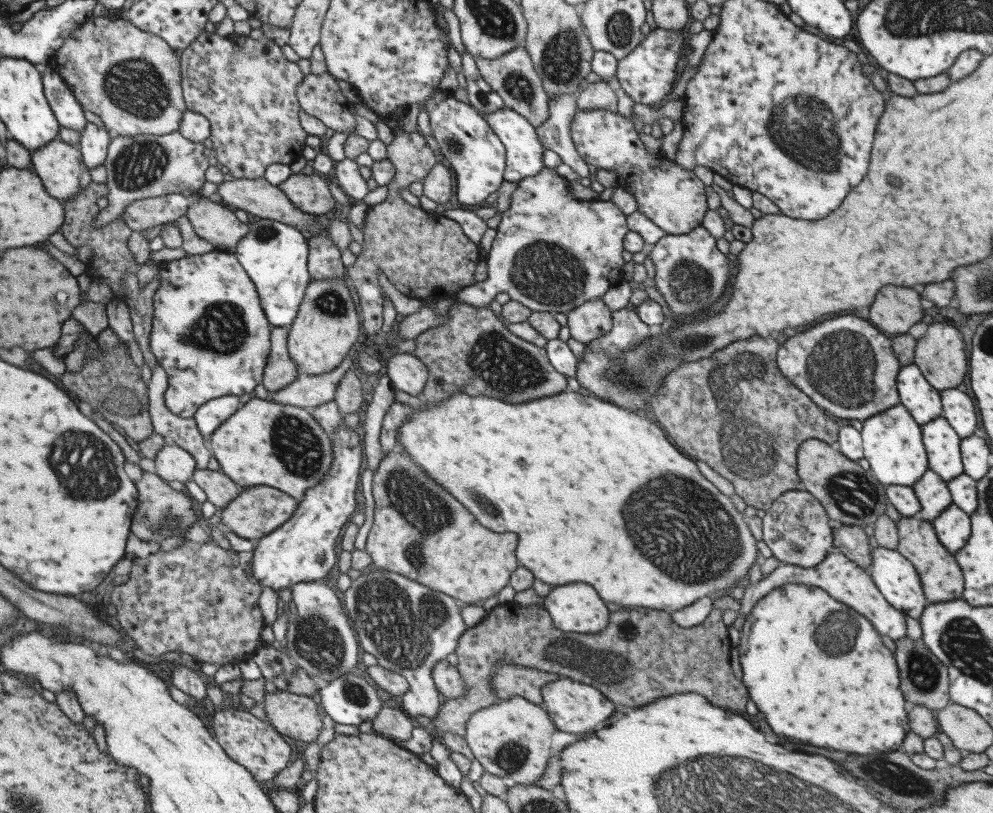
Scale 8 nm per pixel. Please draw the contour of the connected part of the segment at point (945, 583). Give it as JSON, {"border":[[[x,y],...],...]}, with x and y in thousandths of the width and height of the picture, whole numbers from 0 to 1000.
{"border":[[[906,635],[902,642],[902,651],[903,674],[901,678],[920,696],[925,707],[930,733],[935,740],[954,740],[955,738],[968,737],[971,713],[967,696],[961,689],[961,684],[946,669],[936,641]]]}

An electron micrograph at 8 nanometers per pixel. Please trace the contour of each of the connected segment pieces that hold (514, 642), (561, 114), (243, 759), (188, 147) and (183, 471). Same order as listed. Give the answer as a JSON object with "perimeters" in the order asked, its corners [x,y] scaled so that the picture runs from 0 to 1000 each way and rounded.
{"perimeters":[[[[518,740],[502,743],[499,747],[492,750],[492,753],[487,756],[486,761],[484,761],[482,766],[478,768],[476,771],[470,772],[469,776],[466,777],[466,780],[462,784],[459,798],[456,802],[460,807],[458,824],[460,824],[462,831],[464,831],[464,835],[466,835],[469,844],[469,851],[460,859],[450,859],[446,866],[442,867],[441,878],[439,878],[439,881],[437,881],[437,883],[434,886],[434,900],[438,902],[442,908],[445,908],[445,903],[447,900],[455,900],[466,907],[472,882],[477,876],[480,876],[485,871],[490,871],[502,862],[502,859],[495,854],[492,830],[498,827],[498,818],[503,818],[503,813],[515,813],[518,814],[519,818],[523,819],[523,822],[541,823],[545,827],[558,828],[563,833],[570,833],[571,835],[578,836],[579,839],[591,841],[604,850],[619,868],[624,870],[647,868],[648,866],[656,866],[658,860],[662,861],[666,857],[676,859],[677,855],[699,851],[700,854],[710,855],[714,866],[718,866],[724,871],[732,871],[732,875],[740,876],[740,873],[742,873],[742,876],[744,876],[744,873],[750,873],[750,863],[752,863],[752,849],[750,849],[750,844],[748,844],[748,841],[744,841],[744,838],[740,835],[736,823],[734,822],[734,798],[736,793],[734,790],[734,784],[732,784],[732,772],[726,765],[726,756],[727,753],[718,747],[708,765],[696,771],[688,772],[676,764],[674,754],[668,752],[647,747],[624,748],[623,753],[621,753],[621,750],[616,750],[612,754],[612,766],[607,775],[604,775],[598,781],[584,781],[583,779],[561,775],[556,766],[552,753],[544,744],[527,748]]],[[[581,114],[553,118],[553,145],[538,159],[548,183],[557,185],[567,200],[590,221],[593,215],[591,203],[577,177],[573,157],[573,151],[582,135],[580,117]]],[[[237,867],[215,878],[212,903],[233,935],[248,945],[258,961],[266,966],[287,945],[300,925],[300,918],[277,899],[269,886],[261,886]]],[[[179,161],[164,166],[137,165],[136,167],[113,166],[106,197],[109,237],[108,253],[102,256],[92,277],[101,279],[121,266],[127,253],[136,246],[149,245],[178,237],[184,241],[200,237],[206,223],[205,212],[213,200],[203,175],[194,175],[182,167]]],[[[171,544],[163,547],[154,567],[156,583],[166,592],[188,593],[197,576],[194,562],[181,549]]]]}

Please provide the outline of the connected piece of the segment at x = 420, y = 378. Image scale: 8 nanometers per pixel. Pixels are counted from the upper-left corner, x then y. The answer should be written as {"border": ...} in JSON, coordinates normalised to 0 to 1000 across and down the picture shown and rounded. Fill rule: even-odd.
{"border":[[[405,433],[388,446],[388,461],[397,478],[414,487],[423,487],[430,467],[431,455],[414,433]]]}

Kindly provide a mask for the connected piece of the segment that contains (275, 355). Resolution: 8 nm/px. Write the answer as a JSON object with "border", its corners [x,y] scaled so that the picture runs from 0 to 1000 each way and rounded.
{"border":[[[290,402],[272,405],[272,432],[262,470],[267,480],[279,482],[300,464],[300,453],[290,437],[288,416]]]}

